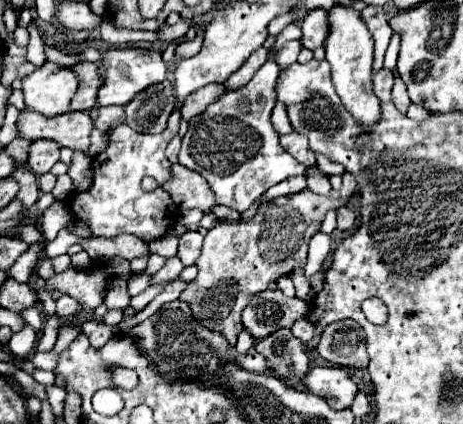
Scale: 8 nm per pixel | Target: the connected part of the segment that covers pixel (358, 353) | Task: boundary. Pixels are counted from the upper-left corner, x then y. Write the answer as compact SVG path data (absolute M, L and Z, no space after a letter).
M353 320L329 324L317 344L317 352L339 368L363 370L369 364L365 332Z

